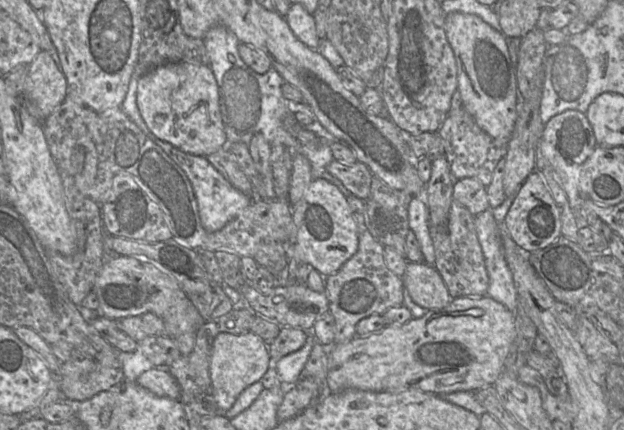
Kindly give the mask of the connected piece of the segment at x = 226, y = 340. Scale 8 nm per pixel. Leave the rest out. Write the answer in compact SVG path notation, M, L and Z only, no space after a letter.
M220 333L214 339L210 361L213 398L220 412L229 410L241 392L261 380L270 368L268 344L255 333Z

